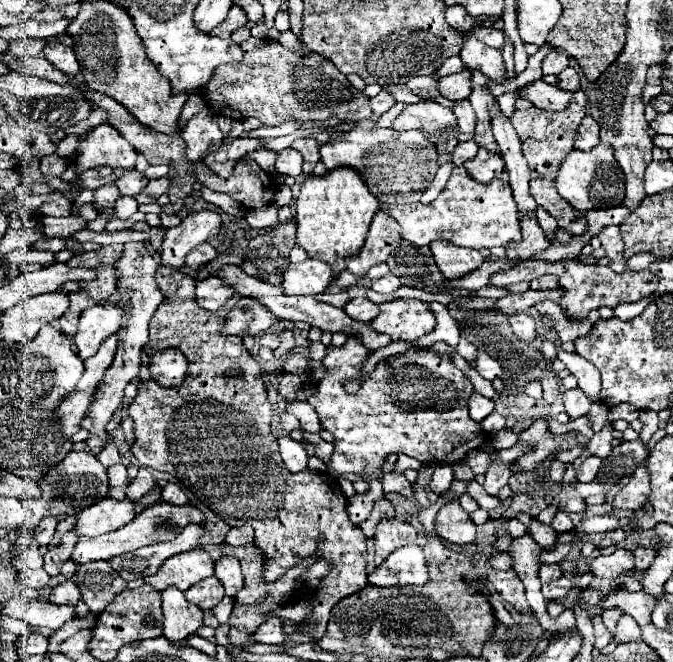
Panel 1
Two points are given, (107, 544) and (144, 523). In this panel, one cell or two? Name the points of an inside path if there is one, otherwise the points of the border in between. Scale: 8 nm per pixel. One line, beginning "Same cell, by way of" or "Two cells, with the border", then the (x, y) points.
Same cell, by way of (109, 545)

